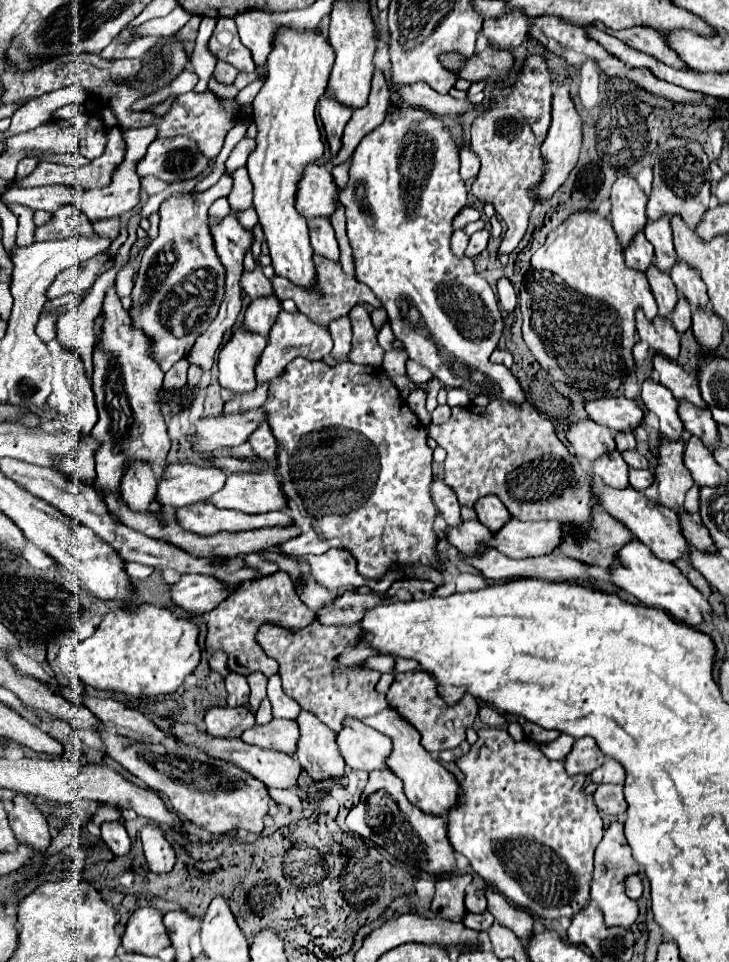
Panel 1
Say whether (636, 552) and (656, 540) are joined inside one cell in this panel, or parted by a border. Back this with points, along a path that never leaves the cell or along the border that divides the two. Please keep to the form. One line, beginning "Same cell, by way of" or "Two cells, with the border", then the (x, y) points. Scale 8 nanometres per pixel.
Two cells, with the border (635, 538), (644, 543), (644, 545), (647, 545), (656, 557), (664, 561), (673, 562)

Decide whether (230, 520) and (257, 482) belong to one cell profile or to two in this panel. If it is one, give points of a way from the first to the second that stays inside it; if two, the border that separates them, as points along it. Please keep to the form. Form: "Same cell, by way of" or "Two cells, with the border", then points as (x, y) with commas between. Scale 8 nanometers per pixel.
Two cells, with the border (206, 503), (212, 504), (218, 509), (236, 510), (249, 514), (286, 510)

